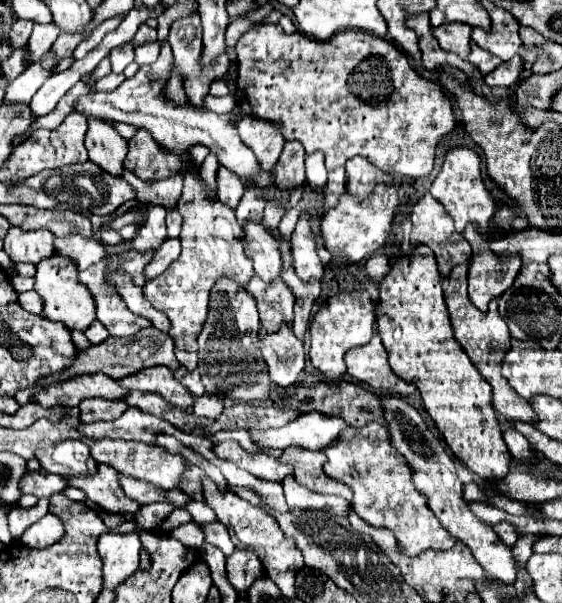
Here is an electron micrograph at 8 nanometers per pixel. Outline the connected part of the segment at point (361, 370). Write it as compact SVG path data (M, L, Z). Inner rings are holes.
M374 332L372 340L368 344L356 346L350 352L346 352L344 362L346 362L348 374L352 378L368 384L374 390L394 392L394 394L400 394L400 396L408 396L408 394L416 392L414 384L404 382L402 378L398 378L392 372L378 332Z

